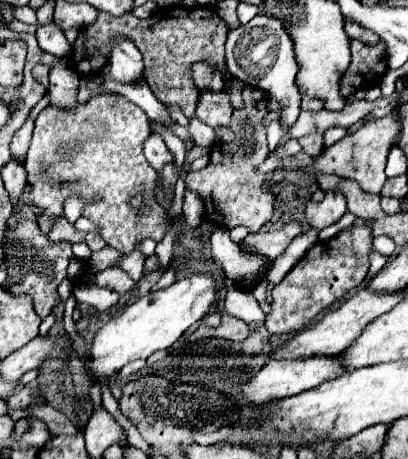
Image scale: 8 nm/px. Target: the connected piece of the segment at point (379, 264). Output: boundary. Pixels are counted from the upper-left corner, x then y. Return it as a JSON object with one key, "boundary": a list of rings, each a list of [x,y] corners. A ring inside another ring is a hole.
{"boundary":[[[373,250],[373,252],[369,253],[369,261],[370,261],[370,268],[367,274],[367,279],[370,279],[373,277],[374,274],[379,272],[383,266],[385,266],[388,258],[385,256],[379,254],[376,250]]]}

